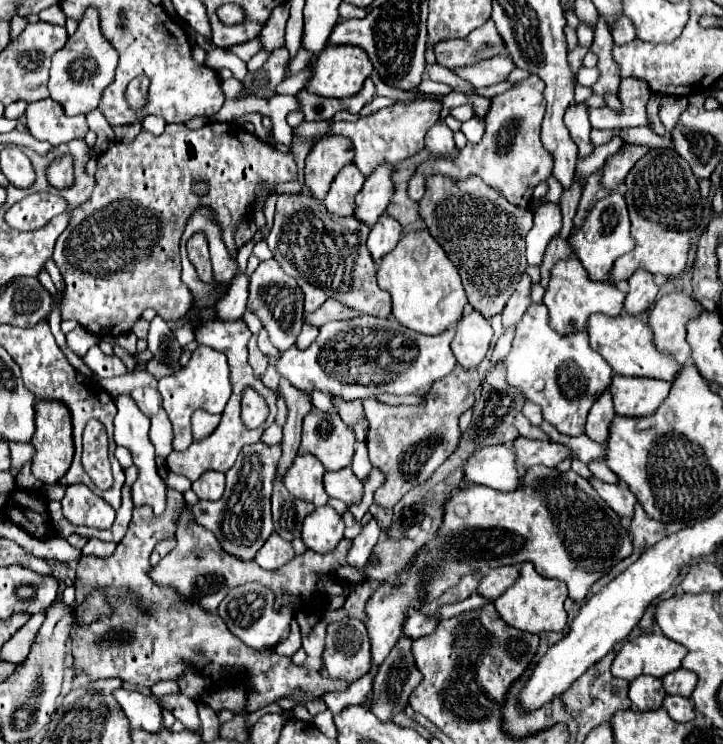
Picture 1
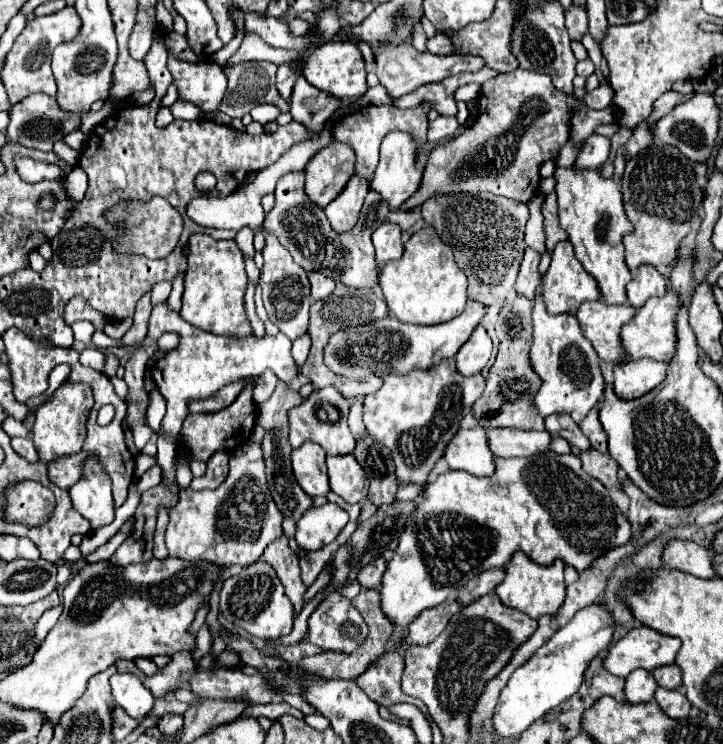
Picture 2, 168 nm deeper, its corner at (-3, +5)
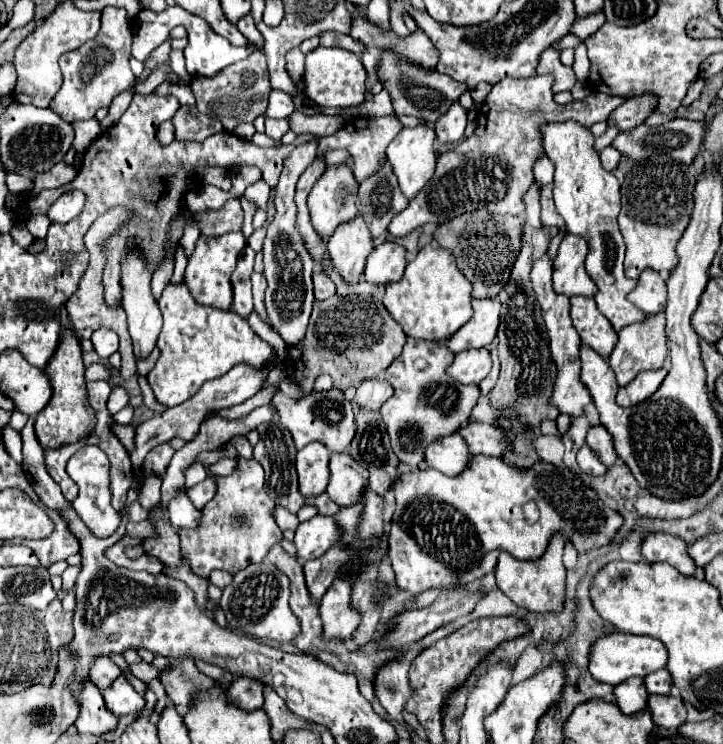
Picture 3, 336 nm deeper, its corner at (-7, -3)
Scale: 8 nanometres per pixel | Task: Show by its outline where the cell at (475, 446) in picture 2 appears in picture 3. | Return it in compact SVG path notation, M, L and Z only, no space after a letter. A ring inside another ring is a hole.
M459 434L441 436L439 440L433 440L425 448L427 466L447 476L457 476L459 472L463 472L467 458L469 458L467 444L463 444L463 438Z

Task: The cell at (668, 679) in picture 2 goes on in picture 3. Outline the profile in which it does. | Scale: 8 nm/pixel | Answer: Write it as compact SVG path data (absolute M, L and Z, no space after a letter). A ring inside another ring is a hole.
M655 670L645 678L645 686L649 694L669 694L671 690L671 674L663 670Z

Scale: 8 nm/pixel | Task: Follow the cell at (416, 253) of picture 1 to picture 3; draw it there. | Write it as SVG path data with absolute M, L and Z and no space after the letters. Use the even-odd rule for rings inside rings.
M429 244L407 264L399 282L385 286L383 306L401 324L407 336L431 342L449 340L473 316L471 282L461 274L449 250Z

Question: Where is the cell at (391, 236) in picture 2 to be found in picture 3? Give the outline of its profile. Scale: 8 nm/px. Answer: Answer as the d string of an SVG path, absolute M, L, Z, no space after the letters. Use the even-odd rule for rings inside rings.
M383 242L371 252L365 264L365 282L373 286L385 286L401 280L405 270L405 248L393 242Z

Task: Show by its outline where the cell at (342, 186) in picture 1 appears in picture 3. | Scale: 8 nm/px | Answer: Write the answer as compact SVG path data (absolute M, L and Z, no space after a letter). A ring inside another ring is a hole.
M361 216L351 220L351 224L343 224L343 228L337 228L327 242L331 264L339 272L341 280L347 284L359 282L363 264L375 246L377 242L373 240Z

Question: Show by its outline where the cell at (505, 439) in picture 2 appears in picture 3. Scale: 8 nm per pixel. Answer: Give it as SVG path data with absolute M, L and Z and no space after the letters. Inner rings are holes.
M469 422L463 424L457 434L463 436L471 454L485 454L485 456L501 456L503 448L503 432L497 430L493 424L485 422Z

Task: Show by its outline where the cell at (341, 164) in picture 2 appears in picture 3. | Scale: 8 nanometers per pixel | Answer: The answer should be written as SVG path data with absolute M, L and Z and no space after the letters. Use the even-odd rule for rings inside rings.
M341 164L341 166L329 166L323 176L317 180L317 184L313 186L311 194L309 194L309 210L311 210L311 224L315 228L315 232L327 240L335 228L343 222L353 220L359 214L359 204L357 204L357 188L359 182L353 176L353 170L349 164Z

